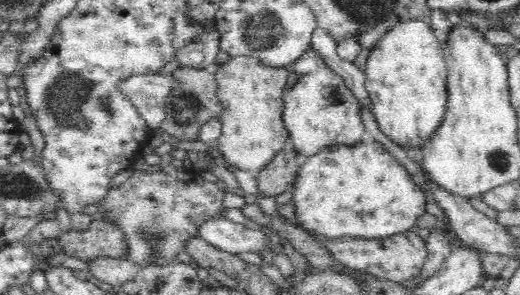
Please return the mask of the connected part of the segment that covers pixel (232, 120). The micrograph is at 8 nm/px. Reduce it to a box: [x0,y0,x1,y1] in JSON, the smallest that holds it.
[215,57,288,175]

